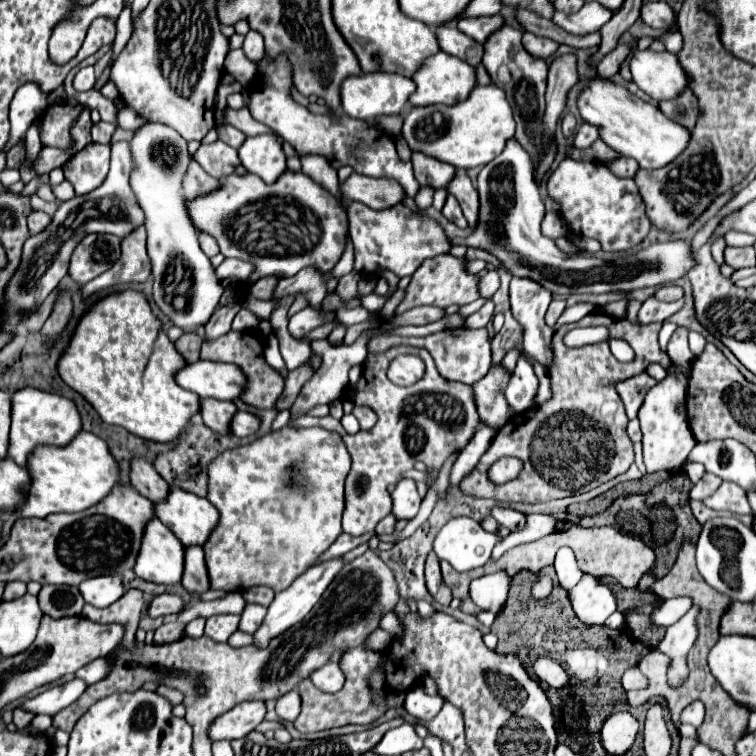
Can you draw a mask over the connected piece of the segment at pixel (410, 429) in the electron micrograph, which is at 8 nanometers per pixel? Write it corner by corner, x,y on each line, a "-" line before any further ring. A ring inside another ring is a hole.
392,346
384,354
368,354
360,380
348,386
346,396
352,400
352,404
366,404
378,414
378,422
372,430
360,430
356,436
350,436
332,416
302,416
298,422
294,422
294,428
320,426
338,432
344,438
352,456
352,470
346,478
346,508
342,528
352,536
362,536
374,532
376,524
390,514
392,498
388,494
388,486
396,484
400,474
410,470
418,460
440,470
450,454
464,448
472,440
474,432
480,428
480,416
472,398
472,386
444,380
436,372
430,352
416,346
-
400,354
416,354
426,362
426,374
414,386
402,388
386,378
388,364

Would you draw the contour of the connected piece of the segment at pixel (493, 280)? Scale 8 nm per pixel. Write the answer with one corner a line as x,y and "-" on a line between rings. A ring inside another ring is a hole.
490,270
490,272
486,272
480,278
480,282
478,282
478,294
482,298
492,298
492,294
498,290
498,286
500,286
500,278
498,278
496,270

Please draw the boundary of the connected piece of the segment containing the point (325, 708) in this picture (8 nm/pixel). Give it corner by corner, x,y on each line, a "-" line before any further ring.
350,648
340,658
340,668
346,676
344,690
340,690
336,694
328,694
328,692
320,692
312,684
310,678
302,680
298,684
298,692
300,692
300,698
302,698
302,712
294,720
294,728
302,734
309,734
310,732
320,732
320,730
328,730
348,724
372,724
380,716
384,716
384,712
388,710
386,696
380,700
380,703
376,704
374,694
370,690
370,674
378,664
382,664
382,654
366,652
366,650
360,650
360,648
358,650

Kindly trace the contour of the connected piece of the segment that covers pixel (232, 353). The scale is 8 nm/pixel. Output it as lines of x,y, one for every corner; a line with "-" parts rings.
232,330
216,340
204,340
202,350
200,350
200,358
212,360
212,362
236,364
246,376
246,388
244,388
240,400
244,404
258,408
258,410
272,408
284,390
284,378
274,368
270,368
264,360
264,336
260,332
234,332

